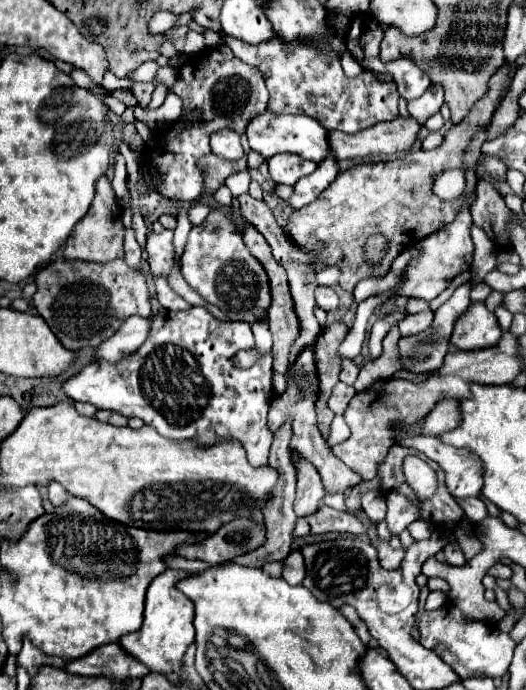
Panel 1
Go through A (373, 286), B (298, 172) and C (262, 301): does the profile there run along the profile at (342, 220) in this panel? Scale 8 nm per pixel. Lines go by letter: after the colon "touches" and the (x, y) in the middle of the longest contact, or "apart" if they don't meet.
A: touches (376, 274)
B: apart
C: apart

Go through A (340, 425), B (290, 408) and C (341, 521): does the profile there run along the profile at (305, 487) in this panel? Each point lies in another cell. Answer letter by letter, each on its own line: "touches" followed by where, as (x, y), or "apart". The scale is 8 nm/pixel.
A: apart
B: touches (312, 465)
C: touches (310, 513)

